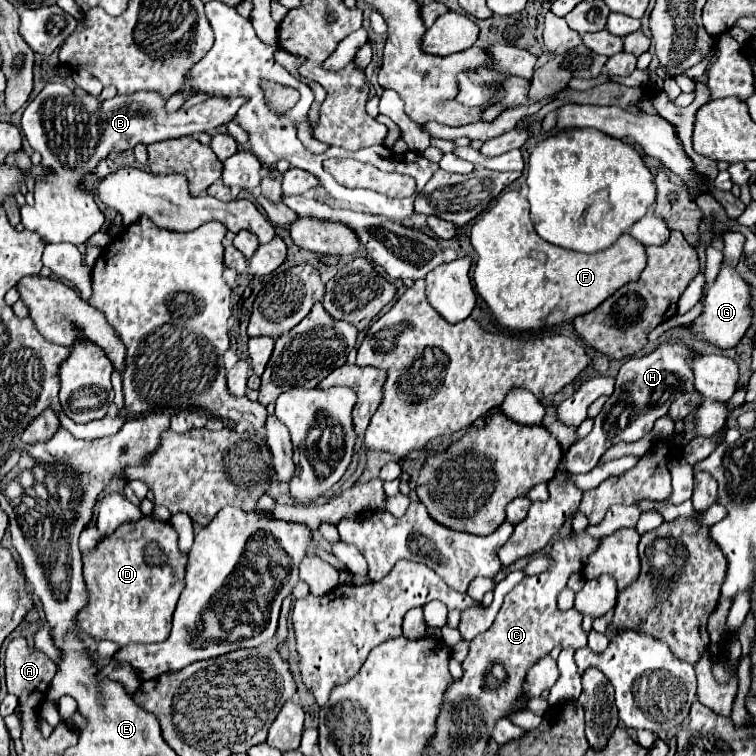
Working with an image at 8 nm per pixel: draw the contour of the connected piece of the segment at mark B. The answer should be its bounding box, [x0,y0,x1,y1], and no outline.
[21,82,243,244]

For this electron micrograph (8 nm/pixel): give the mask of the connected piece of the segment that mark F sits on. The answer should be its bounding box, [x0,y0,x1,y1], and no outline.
[471,192,647,330]

